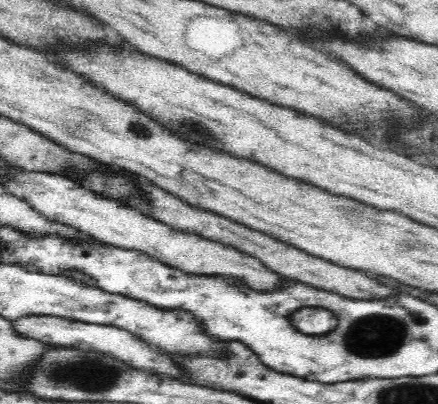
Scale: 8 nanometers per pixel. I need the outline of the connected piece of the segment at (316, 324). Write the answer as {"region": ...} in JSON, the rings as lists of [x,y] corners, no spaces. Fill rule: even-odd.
{"region":[[[319,307],[300,308],[290,316],[291,325],[305,335],[320,336],[330,332],[337,318],[332,312]]]}

